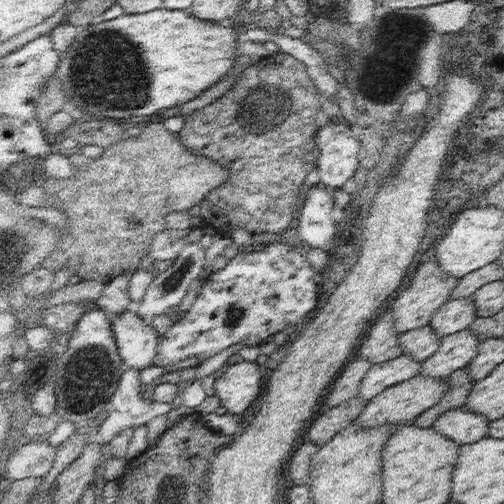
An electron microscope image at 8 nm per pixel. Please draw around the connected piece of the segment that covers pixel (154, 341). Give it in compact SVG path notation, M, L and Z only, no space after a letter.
M130 309L118 322L114 322L114 333L120 344L126 371L154 366L160 354L162 335L150 320Z

